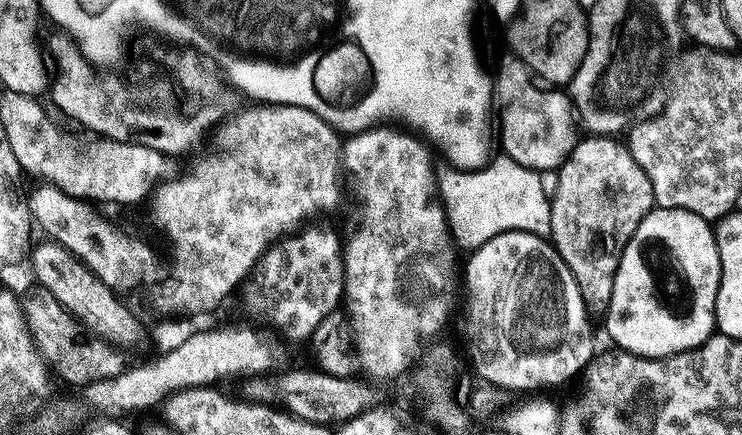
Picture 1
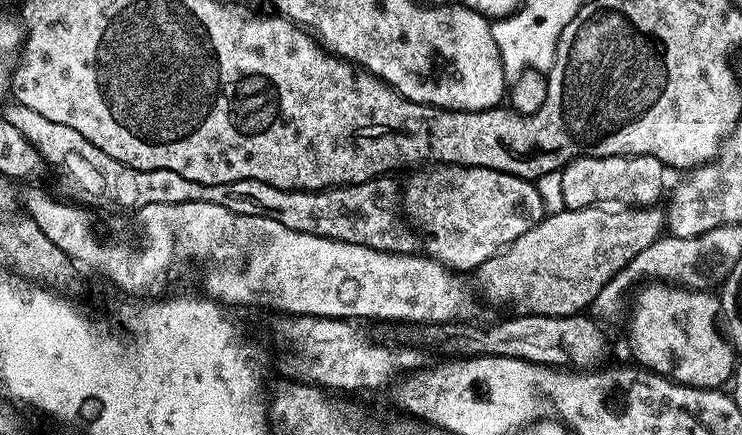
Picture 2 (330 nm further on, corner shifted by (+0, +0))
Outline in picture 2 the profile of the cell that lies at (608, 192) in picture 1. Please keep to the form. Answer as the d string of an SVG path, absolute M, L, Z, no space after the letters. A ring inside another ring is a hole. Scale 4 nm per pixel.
M579 156L559 169L562 178L562 194L559 199L565 209L591 208L601 202L635 202L640 206L652 206L664 192L666 165L653 156Z

